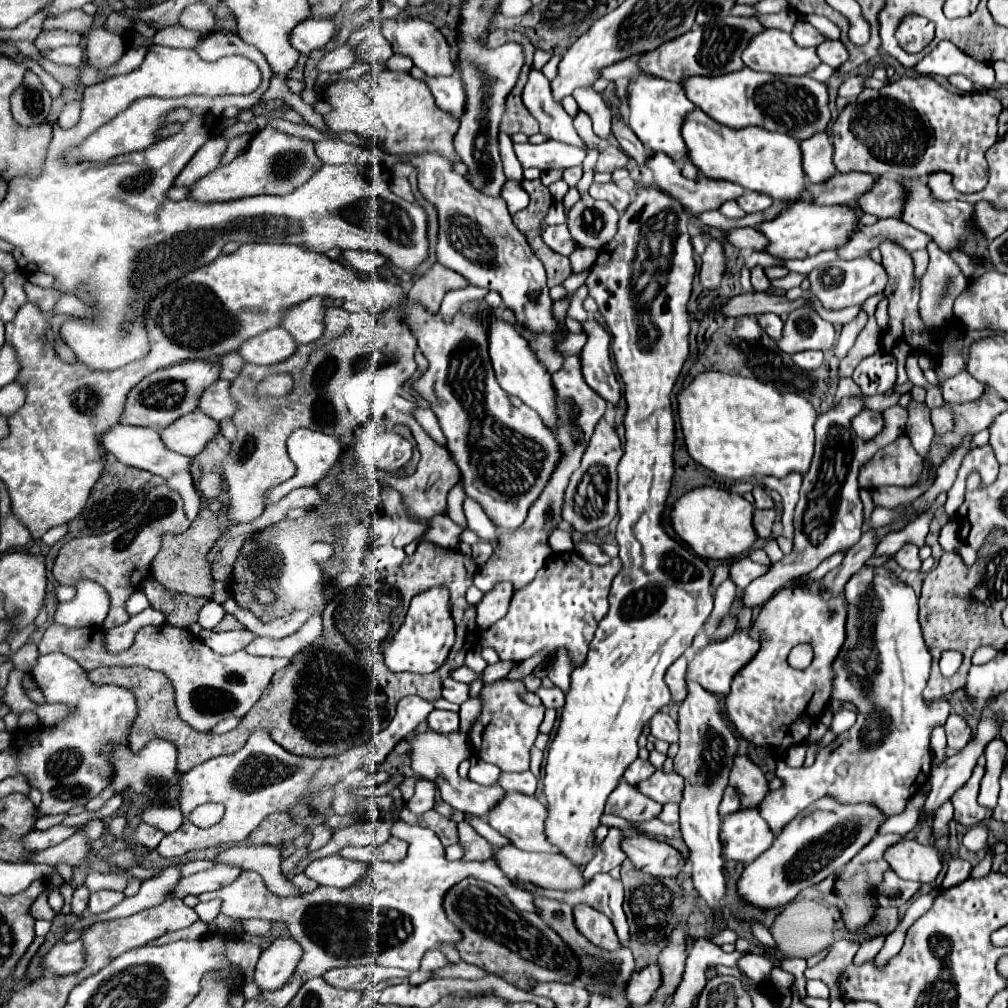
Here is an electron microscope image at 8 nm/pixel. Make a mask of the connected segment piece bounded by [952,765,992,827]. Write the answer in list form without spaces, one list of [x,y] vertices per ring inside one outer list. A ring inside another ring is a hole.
[[[976,765],[970,781],[956,791],[956,795],[952,797],[952,805],[954,805],[954,819],[966,827],[984,823],[992,817],[990,809],[984,809],[978,805],[978,789],[980,789],[980,779],[984,777],[984,767]]]

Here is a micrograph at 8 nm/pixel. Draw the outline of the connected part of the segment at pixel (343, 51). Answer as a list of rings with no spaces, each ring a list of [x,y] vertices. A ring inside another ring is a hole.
[[[338,45],[332,51],[322,55],[322,59],[316,63],[316,69],[326,71],[326,73],[338,73],[338,71],[348,69],[352,63],[356,63],[356,55],[354,55],[352,47]]]

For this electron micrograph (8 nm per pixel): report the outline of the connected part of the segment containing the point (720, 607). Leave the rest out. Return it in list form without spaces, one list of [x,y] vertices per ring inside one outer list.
[[[726,579],[718,589],[716,589],[716,597],[714,597],[714,609],[712,615],[708,619],[710,627],[716,627],[720,623],[720,619],[730,611],[732,603],[736,599],[736,585],[730,583],[730,579]]]

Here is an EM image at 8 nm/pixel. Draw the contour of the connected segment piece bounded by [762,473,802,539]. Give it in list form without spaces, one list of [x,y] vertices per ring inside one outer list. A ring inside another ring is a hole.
[[[788,475],[784,479],[774,479],[774,477],[764,477],[762,479],[764,487],[768,489],[774,489],[782,495],[784,499],[784,519],[782,519],[782,525],[784,525],[784,537],[792,539],[794,537],[794,523],[792,523],[792,513],[794,513],[794,507],[798,503],[798,491],[800,491],[800,485],[802,485],[802,477],[800,475]]]

